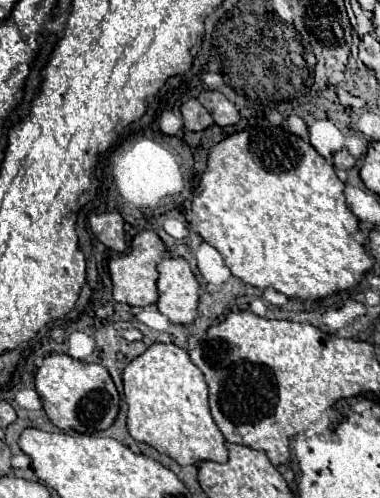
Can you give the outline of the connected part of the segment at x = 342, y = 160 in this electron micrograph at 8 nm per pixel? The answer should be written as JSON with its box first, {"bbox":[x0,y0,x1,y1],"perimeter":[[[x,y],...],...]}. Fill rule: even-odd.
{"bbox":[334,149,356,169],"perimeter":[[[340,149],[338,153],[334,153],[334,167],[336,169],[350,169],[350,167],[354,167],[354,163],[356,163],[356,159],[350,155],[348,149]]]}

